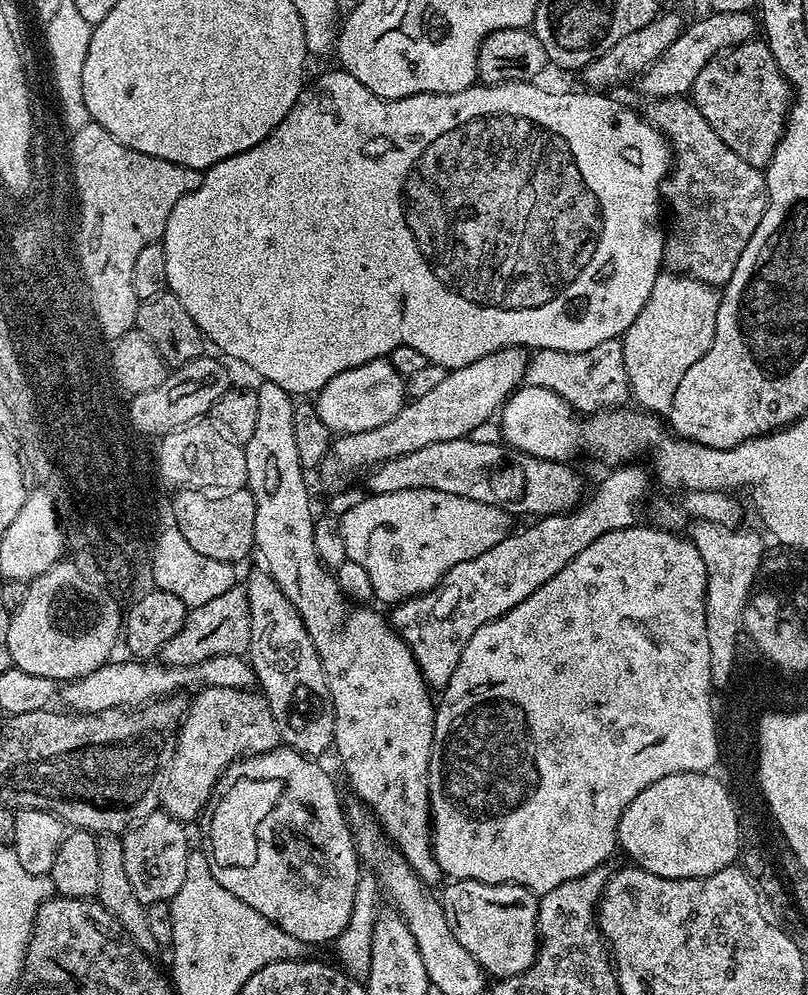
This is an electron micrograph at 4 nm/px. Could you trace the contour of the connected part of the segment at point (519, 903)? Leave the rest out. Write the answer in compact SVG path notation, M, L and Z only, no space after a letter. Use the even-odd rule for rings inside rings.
M477 880L445 883L442 903L450 930L492 978L521 976L534 962L538 947L538 896L520 884L491 884Z

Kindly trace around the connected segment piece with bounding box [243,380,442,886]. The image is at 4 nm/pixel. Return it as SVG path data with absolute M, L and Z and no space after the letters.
M269 380L259 386L261 388L255 389L258 419L254 434L250 434L250 442L243 444L248 479L246 487L254 498L255 551L260 551L263 567L274 578L282 594L290 598L294 610L298 610L318 650L334 706L334 752L340 755L340 764L356 791L355 799L368 809L391 847L404 857L417 876L429 886L439 885L442 873L432 853L432 811L428 801L428 763L437 710L434 696L433 700L431 696L433 693L424 681L410 646L401 640L389 617L366 608L370 606L352 606L356 608L348 612L349 598L340 591L335 575L320 563L314 548L314 513L312 500L308 497L308 484L304 481L306 472L300 467L298 445L294 443L294 397Z

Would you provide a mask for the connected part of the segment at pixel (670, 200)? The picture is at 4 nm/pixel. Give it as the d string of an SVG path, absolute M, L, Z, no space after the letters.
M662 96L651 101L646 111L646 119L664 135L668 142L671 156L670 171L662 185L662 196L666 208L672 211L672 232L667 233L664 242L663 267L669 272L693 276L703 284L723 286L728 283L730 274L734 274L734 266L738 266L738 258L742 258L742 250L746 250L746 242L754 238L754 230L758 230L758 222L762 222L762 214L768 205L768 182L765 173L759 168L750 166L750 162L742 162L722 138L702 118L698 106L691 99L681 96Z

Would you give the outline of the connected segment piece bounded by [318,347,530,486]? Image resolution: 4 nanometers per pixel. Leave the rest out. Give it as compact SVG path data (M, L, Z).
M523 347L500 348L478 358L478 362L445 371L442 382L438 382L434 390L409 399L404 409L390 418L390 422L358 434L337 435L324 455L324 463L318 469L319 475L324 475L326 483L340 486L348 482L343 480L350 479L355 472L371 470L390 458L410 454L410 450L422 450L422 446L430 446L430 442L450 442L471 437L475 428L482 427L491 416L493 419L499 413L504 401L521 385L529 363L529 353Z

